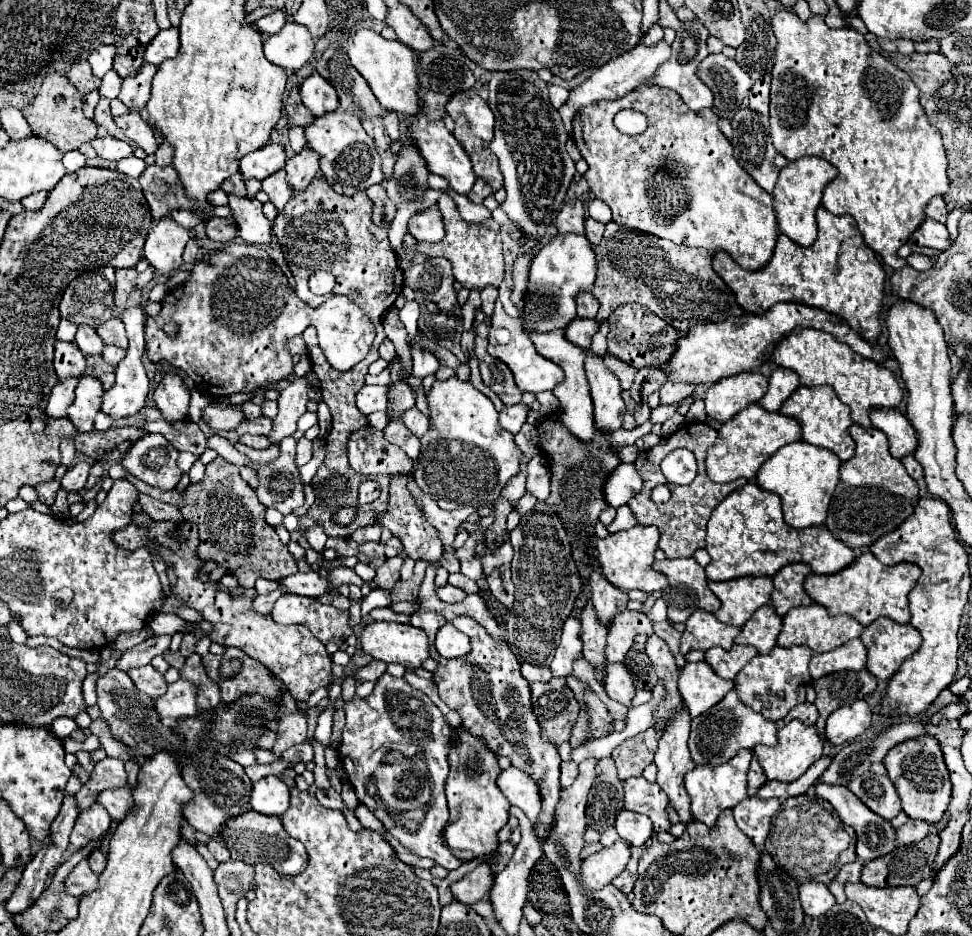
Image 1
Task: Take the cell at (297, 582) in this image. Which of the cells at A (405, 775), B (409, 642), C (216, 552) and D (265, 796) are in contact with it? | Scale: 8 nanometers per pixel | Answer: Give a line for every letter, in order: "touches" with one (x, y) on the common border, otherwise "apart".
A: apart
B: apart
C: touches (289, 575)
D: apart

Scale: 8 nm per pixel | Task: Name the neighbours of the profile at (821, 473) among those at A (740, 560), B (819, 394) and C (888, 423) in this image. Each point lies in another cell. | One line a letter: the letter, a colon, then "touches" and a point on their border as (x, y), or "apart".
A: touches (782, 510)
B: touches (824, 448)
C: apart

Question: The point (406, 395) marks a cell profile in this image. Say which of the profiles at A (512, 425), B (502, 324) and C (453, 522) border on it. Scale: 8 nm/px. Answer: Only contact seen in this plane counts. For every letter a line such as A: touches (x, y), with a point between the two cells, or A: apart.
A: apart
B: apart
C: apart

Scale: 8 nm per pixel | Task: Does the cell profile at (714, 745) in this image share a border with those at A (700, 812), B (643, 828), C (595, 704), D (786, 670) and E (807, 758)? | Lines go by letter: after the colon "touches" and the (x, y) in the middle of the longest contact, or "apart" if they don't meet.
A: touches (728, 760)
B: apart
C: apart
D: touches (754, 709)
E: touches (769, 745)

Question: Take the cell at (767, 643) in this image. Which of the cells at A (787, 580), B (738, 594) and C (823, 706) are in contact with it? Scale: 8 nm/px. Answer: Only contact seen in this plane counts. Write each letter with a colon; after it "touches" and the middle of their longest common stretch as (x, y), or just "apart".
A: touches (775, 611)
B: touches (754, 613)
C: apart

